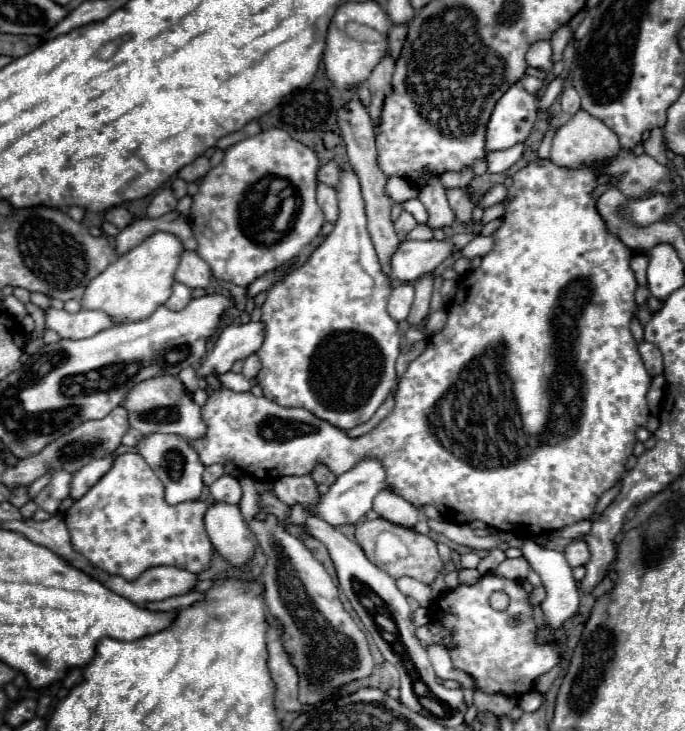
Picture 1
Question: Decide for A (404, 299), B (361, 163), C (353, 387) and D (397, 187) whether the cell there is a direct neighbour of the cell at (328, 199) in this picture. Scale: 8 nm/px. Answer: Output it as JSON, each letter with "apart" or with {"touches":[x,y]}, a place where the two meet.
{"A":"apart","B":"apart","C":{"touches":[337,204]},"D":"apart"}

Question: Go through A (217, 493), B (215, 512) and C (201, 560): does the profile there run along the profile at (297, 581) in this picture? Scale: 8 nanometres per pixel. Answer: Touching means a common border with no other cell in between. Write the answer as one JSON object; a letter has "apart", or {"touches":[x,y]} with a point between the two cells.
{"A":{"touches":[241,490]},"B":{"touches":[246,524]},"C":"apart"}

